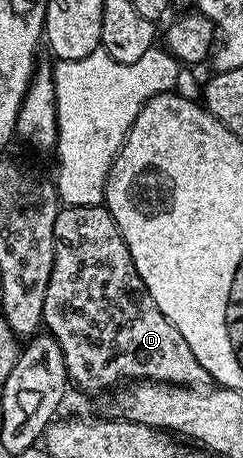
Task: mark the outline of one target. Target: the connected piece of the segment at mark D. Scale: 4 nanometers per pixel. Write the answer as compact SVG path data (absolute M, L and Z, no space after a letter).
M104 205L58 209L53 225L53 267L41 317L44 329L62 349L68 377L85 390L116 387L126 380L174 384L206 381L205 369L195 360L195 352L187 348L187 340L151 300L151 292L147 292Z

